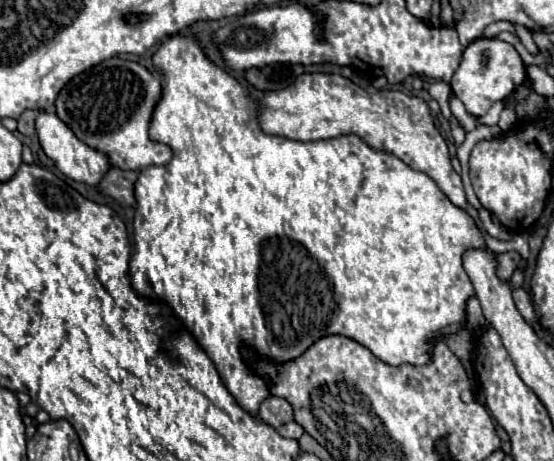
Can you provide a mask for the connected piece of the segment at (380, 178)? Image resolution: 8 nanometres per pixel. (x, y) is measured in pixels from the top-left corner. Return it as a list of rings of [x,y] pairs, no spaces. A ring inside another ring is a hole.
[[[176,33],[164,39],[156,49],[156,53],[152,55],[152,65],[162,75],[162,95],[152,111],[150,139],[168,145],[174,151],[174,157],[170,159],[170,163],[160,167],[146,167],[138,175],[136,181],[138,205],[134,217],[134,255],[130,259],[130,277],[134,289],[140,295],[150,299],[160,299],[174,309],[178,319],[182,319],[184,327],[194,335],[196,343],[214,361],[224,385],[236,397],[236,401],[250,415],[256,417],[258,403],[262,403],[262,399],[270,395],[266,383],[246,369],[238,351],[240,343],[254,347],[256,353],[262,357],[282,363],[302,355],[316,339],[324,335],[344,335],[370,349],[380,361],[388,365],[428,363],[434,339],[446,333],[454,333],[462,327],[466,317],[464,303],[470,295],[474,295],[472,283],[468,281],[468,275],[462,267],[464,249],[484,245],[482,233],[478,231],[474,219],[466,211],[454,207],[450,199],[440,191],[436,181],[430,179],[426,173],[414,171],[392,153],[376,151],[368,147],[356,135],[342,135],[330,141],[302,143],[302,141],[264,133],[258,125],[260,103],[250,95],[250,91],[244,85],[240,85],[230,73],[214,65],[204,55],[204,51],[200,49],[200,41],[194,35]],[[264,307],[278,307],[278,313],[266,313],[264,319],[264,311],[266,311]]]

